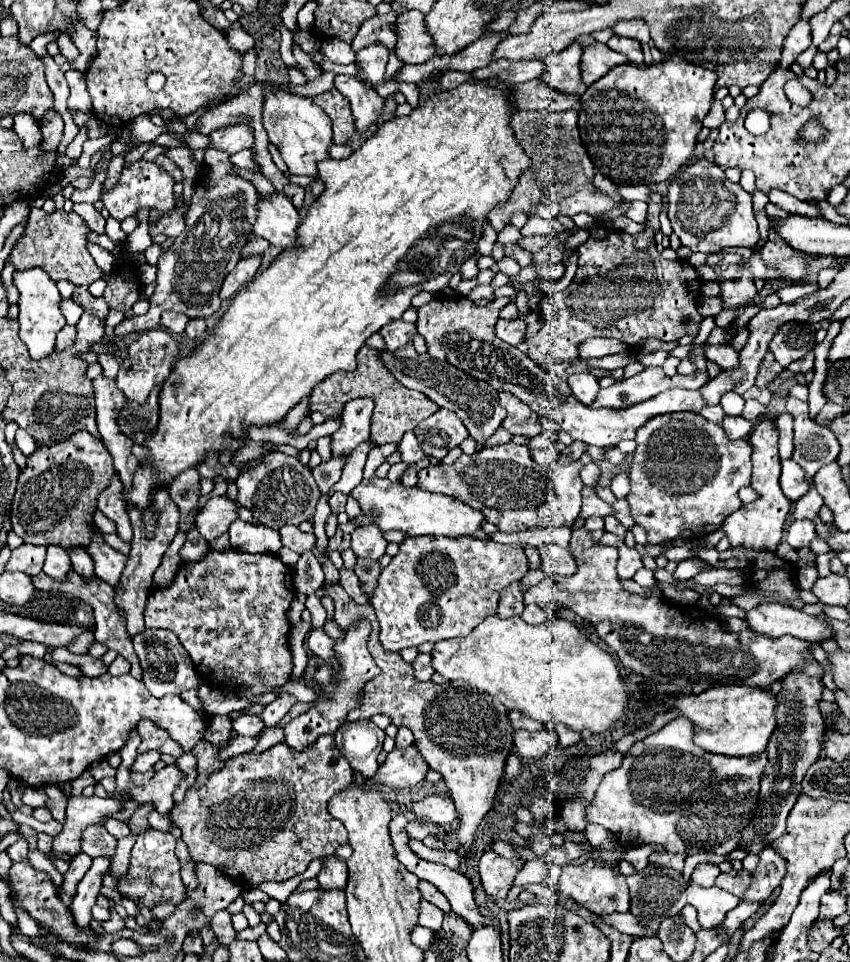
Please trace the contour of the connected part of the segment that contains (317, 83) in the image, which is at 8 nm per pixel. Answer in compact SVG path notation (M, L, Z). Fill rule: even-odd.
M323 71L323 74L313 80L308 81L307 84L301 86L293 86L293 84L289 84L289 86L285 86L287 90L291 90L291 92L295 92L295 94L299 96L307 96L307 97L315 97L318 94L321 94L333 87L335 77L330 77L330 75L326 75L326 72Z

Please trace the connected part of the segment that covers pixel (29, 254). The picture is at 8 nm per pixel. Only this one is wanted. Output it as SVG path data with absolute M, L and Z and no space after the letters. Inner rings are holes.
M31 208L31 216L27 222L25 234L19 238L15 250L11 252L9 260L15 264L17 270L29 270L29 268L43 268L51 280L69 280L75 286L89 286L95 280L103 276L99 266L93 262L93 258L87 252L87 234L89 228L85 226L83 218L75 212L67 214L65 210L55 210L53 214L47 214L41 208Z

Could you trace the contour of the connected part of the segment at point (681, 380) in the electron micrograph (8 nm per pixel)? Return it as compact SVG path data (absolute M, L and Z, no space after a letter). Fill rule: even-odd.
M661 366L645 368L643 372L625 378L623 382L615 382L609 388L601 388L591 407L627 408L675 386L685 386L687 390L699 390L707 382L709 382L707 372L695 372L691 376L681 376L681 374L667 376Z

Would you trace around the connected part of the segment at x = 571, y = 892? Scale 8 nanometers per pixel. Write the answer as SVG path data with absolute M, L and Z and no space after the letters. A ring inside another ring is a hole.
M597 848L599 856L593 858L593 854L587 858L587 862L579 864L579 866L571 866L571 870L563 868L563 882L559 894L573 898L575 902L579 902L581 906L585 906L587 910L591 910L593 914L611 914L611 912L629 912L629 888L625 882L625 876L617 870L617 864L623 860L623 854L617 850L603 850Z

